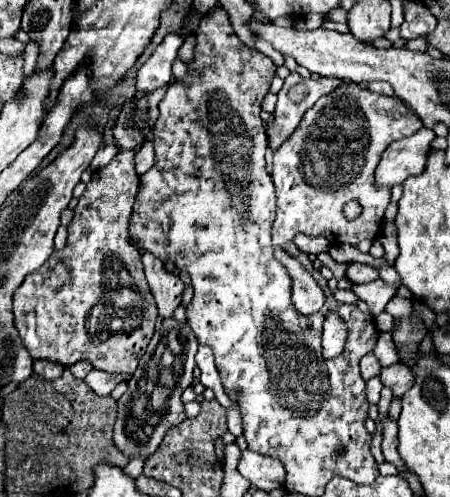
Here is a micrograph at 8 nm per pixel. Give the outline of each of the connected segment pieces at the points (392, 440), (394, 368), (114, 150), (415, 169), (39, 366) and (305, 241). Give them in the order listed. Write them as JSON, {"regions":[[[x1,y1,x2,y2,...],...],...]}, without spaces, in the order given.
{"regions":[[[390,418,384,422,384,442,382,442,382,452,384,452,384,458,386,462,394,464,396,470,400,468,406,468,406,464,400,460,400,454,396,452,396,446,398,446,398,438,396,438,396,422,392,422]],[[396,362,396,364,392,364,392,366,382,368,380,380,382,380,384,386,392,388,394,398,402,398,404,392,408,392,408,390,412,388,412,384,414,384,412,372,410,372,408,366,402,364,402,362]],[[106,144,104,148,98,150,98,154,94,156,90,168,92,168,92,170,100,170,100,168,104,168,116,154,118,154,118,146,116,146,116,144]],[[420,128,414,136,396,140,382,154,382,160,376,168,374,180,378,186,396,186,402,184,408,176,420,174,426,166,426,156,430,152,430,142,434,140,430,128]],[[36,360,34,362,34,372,44,376,46,380,56,380,62,374,64,366,62,364,52,364,50,360]],[[296,234,294,244,298,246,300,252,306,254,320,254,330,246,330,242,324,236,306,236,306,234]]]}

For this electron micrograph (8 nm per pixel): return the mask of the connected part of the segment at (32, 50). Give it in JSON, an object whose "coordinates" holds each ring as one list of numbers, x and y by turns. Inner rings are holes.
{"coordinates":[[29,40,26,44,24,57,24,79,26,79,35,69,39,54,39,45,33,40]]}

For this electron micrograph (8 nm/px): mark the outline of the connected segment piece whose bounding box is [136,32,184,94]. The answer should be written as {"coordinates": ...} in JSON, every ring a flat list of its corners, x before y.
{"coordinates":[[170,32,164,40,156,46,152,56,142,64,136,76,136,88,142,94,150,94,152,90,172,82,172,64,178,60,178,50,184,38,178,32]]}

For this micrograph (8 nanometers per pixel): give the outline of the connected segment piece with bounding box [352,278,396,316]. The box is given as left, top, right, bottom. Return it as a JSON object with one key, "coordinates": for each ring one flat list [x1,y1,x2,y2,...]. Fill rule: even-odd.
{"coordinates":[[380,278,374,282,368,282,368,284,356,284,356,286,352,286,352,290,360,300,364,300,370,306,370,312,374,316,378,316,386,308,388,300,396,294,396,288,386,284]]}

